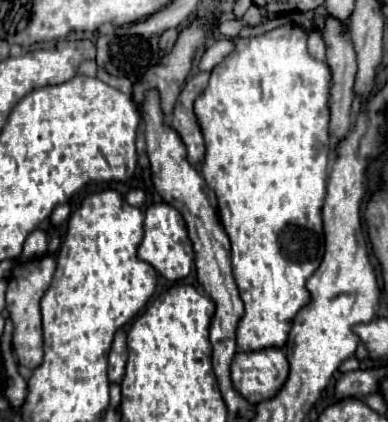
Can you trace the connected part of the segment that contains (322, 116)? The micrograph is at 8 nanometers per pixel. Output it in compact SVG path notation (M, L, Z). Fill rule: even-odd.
M286 24L278 30L272 30L264 36L254 38L236 38L236 50L224 58L222 66L212 70L210 82L202 96L196 98L194 110L204 134L206 142L206 158L202 164L202 176L216 192L220 220L230 236L232 242L232 268L234 278L240 288L240 298L244 300L246 312L238 324L238 348L244 352L262 350L262 348L284 348L288 340L288 332L292 328L292 320L296 314L310 302L310 292L306 290L306 280L316 272L324 256L324 232L322 232L322 204L326 198L326 180L328 180L328 164L330 164L330 86L332 86L332 72L326 62L314 60L306 50L306 32L296 24Z

